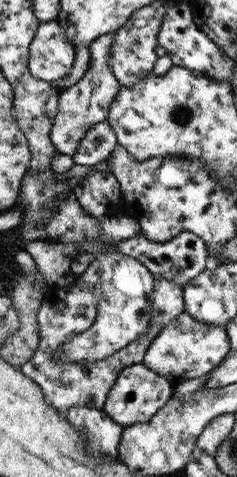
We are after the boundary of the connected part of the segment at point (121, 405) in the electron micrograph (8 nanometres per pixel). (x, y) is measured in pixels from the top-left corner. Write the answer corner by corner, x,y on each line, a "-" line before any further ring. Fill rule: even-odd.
143,363
134,364
118,374
117,382
109,391
109,399
103,407
103,411
123,427
138,422
148,422
150,418
154,417
154,414
168,404
173,397
173,390
173,383
169,379
162,378
162,375
156,374

